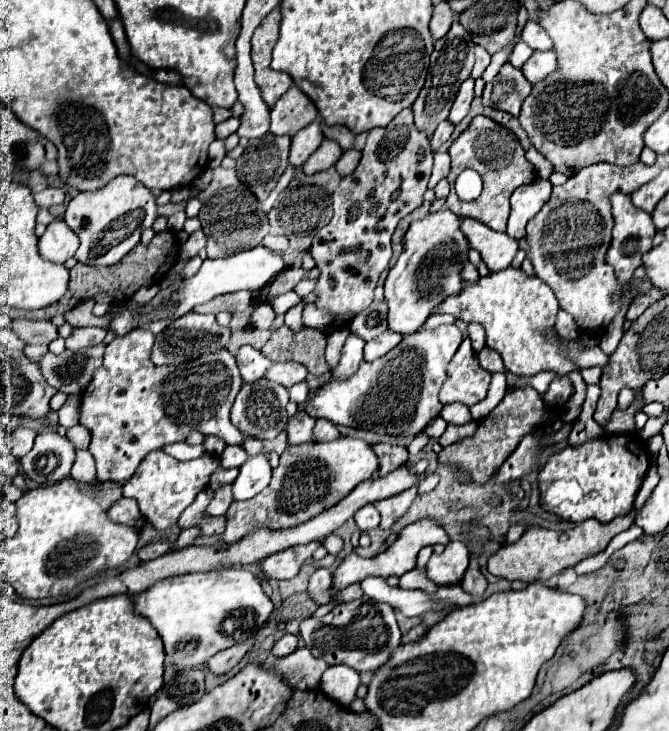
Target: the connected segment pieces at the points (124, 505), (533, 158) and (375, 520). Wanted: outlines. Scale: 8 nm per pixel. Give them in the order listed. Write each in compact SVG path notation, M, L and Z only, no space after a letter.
M123 497L123 501L119 501L119 503L115 503L109 509L108 516L116 523L131 525L131 527L137 527L139 521L143 519L139 515L139 507L137 507L135 499L127 499L127 497Z
M531 147L531 149L527 151L527 159L533 163L533 167L535 167L535 171L537 171L537 175L539 175L541 179L549 179L549 175L553 173L553 165L551 165L535 147Z
M367 505L367 507L361 507L357 513L355 513L355 523L361 531L369 531L369 529L375 529L379 527L379 511L373 507L373 505Z

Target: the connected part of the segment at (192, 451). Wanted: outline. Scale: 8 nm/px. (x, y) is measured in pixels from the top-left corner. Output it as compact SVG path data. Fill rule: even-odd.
M179 441L179 443L171 443L167 447L163 447L163 451L179 461L185 461L185 459L195 459L203 453L203 445L187 445L185 441Z

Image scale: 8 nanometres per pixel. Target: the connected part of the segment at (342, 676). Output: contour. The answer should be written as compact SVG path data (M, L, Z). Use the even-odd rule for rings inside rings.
M331 667L331 671L323 673L321 681L321 689L325 695L335 699L343 707L349 707L359 687L359 673L349 667Z

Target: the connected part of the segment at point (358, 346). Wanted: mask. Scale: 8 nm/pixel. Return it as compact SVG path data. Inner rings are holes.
M351 333L341 349L341 361L339 361L339 367L333 371L333 377L339 379L339 377L349 377L357 371L359 363L363 361L363 345L365 341L359 339L359 335Z

